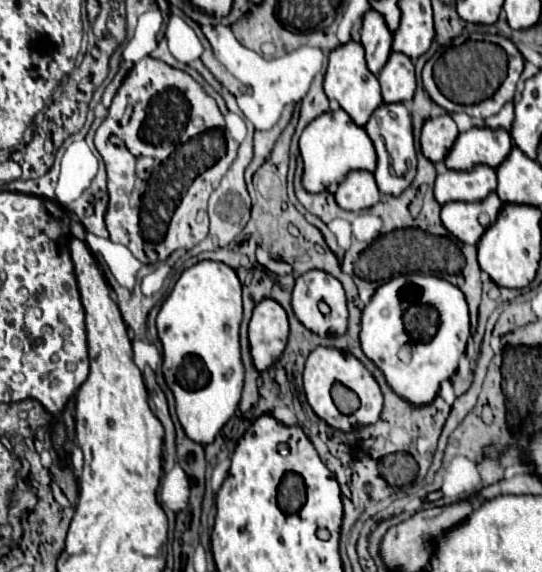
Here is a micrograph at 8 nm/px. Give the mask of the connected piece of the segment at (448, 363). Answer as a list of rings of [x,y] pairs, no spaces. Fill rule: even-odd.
[[[416,273],[400,275],[380,285],[374,297],[370,299],[370,303],[362,311],[360,345],[364,355],[384,373],[392,391],[414,407],[426,407],[436,399],[440,391],[440,383],[450,379],[456,373],[458,361],[466,351],[468,337],[470,337],[470,317],[468,317],[468,305],[462,291],[434,275],[416,275]],[[416,301],[424,305],[432,305],[440,313],[440,329],[430,343],[414,345],[412,361],[404,363],[398,357],[398,351],[408,341],[408,335],[402,327],[402,315],[410,307],[410,303]]]

